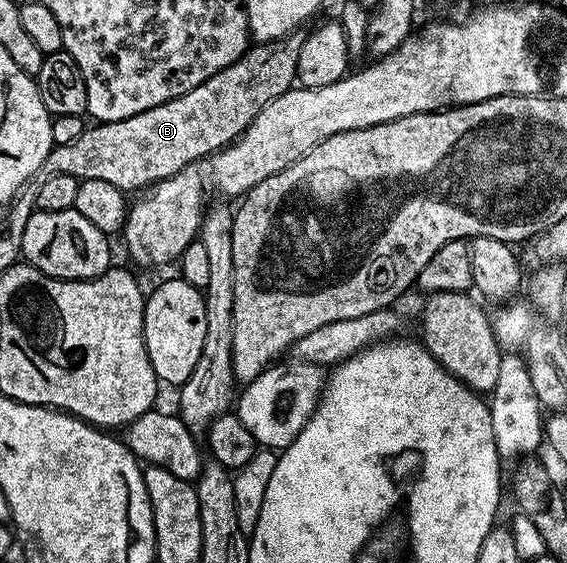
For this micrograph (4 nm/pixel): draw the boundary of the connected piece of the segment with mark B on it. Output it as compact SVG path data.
M295 31L278 41L251 44L246 54L236 59L236 63L224 67L224 71L216 71L216 75L212 75L212 79L204 79L200 87L192 87L192 91L168 103L160 103L160 107L140 111L140 115L132 115L119 121L91 124L82 132L80 139L72 139L72 143L55 145L50 150L50 154L37 171L37 180L47 181L52 179L52 175L72 175L79 181L104 179L104 183L112 183L123 191L142 188L145 190L147 187L157 185L158 182L176 175L193 161L201 161L203 157L209 157L218 150L226 148L231 141L237 141L252 123L252 119L256 119L256 115L260 115L260 111L268 107L272 99L295 88L298 81L298 60L305 41L306 33Z

